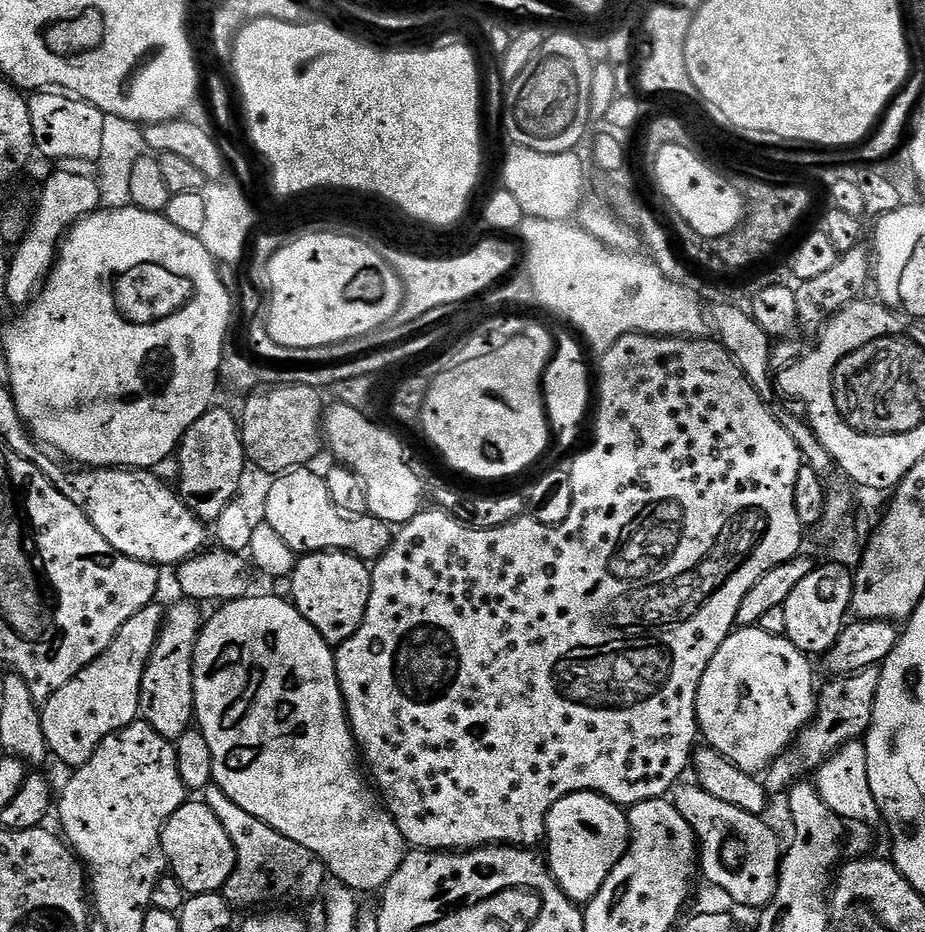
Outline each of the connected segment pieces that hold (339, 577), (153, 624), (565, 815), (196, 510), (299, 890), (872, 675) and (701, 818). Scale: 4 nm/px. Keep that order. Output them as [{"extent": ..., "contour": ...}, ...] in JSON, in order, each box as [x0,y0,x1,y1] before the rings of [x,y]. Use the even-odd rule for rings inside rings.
[{"extent":[291,552,372,646],"contour":[[[310,552],[301,555],[292,569],[291,603],[314,626],[330,645],[339,646],[362,626],[366,606],[370,602],[372,569],[365,561],[349,552]]]},{"extent":[40,602,165,769],"contour":[[[160,602],[147,604],[138,610],[138,614],[118,630],[114,642],[106,646],[104,653],[94,658],[90,666],[74,674],[62,690],[43,701],[40,721],[49,753],[69,764],[69,769],[82,767],[106,737],[136,723],[140,716],[142,674],[158,642],[165,611],[165,605],[160,605]]]},{"extent":[544,792,628,906],"contour":[[[575,792],[554,802],[544,834],[548,844],[546,863],[556,885],[577,906],[584,906],[595,898],[610,870],[628,853],[628,814],[621,805],[596,792]]]},{"extent":[178,406,246,522],"contour":[[[213,406],[209,408],[190,430],[180,440],[178,457],[180,456],[180,488],[178,495],[183,500],[190,511],[199,520],[205,522],[215,522],[222,510],[237,499],[237,492],[240,486],[240,479],[246,467],[246,457],[244,454],[244,443],[240,441],[240,430],[238,420],[235,415],[231,416],[224,408]]]},{"extent":[202,782,325,910],"contour":[[[215,782],[204,787],[202,800],[210,810],[214,810],[218,822],[222,822],[236,851],[236,865],[222,889],[224,900],[232,909],[260,910],[265,906],[304,904],[316,895],[317,899],[325,891],[324,863],[314,854],[310,854],[306,846],[290,842],[290,838],[266,826],[266,822],[254,818],[254,814],[246,814],[246,810],[242,810],[242,806],[233,802]]]},{"extent":[762,667,879,793],"contour":[[[879,667],[867,668],[849,676],[829,679],[825,688],[819,689],[816,697],[816,711],[811,720],[800,730],[783,754],[763,773],[762,783],[767,793],[787,793],[793,784],[801,779],[803,772],[811,773],[826,763],[843,744],[859,741],[872,725],[872,707],[878,694]]]},{"extent":[674,782,782,910],"contour":[[[689,782],[677,787],[674,803],[682,818],[692,827],[698,845],[698,868],[716,888],[721,888],[730,899],[744,908],[762,910],[774,898],[780,874],[782,840],[772,833],[761,817],[747,813],[738,806],[714,798],[706,790]]]}]

